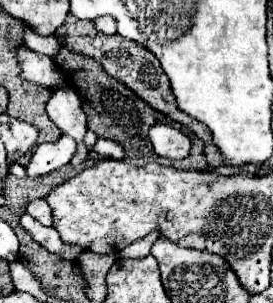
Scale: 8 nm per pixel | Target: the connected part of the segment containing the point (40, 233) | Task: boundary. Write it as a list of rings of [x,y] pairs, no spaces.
[[[22,213],[20,215],[20,225],[38,241],[38,243],[42,243],[48,251],[62,251],[62,253],[66,253],[68,257],[70,255],[74,255],[76,251],[80,251],[80,247],[78,245],[66,245],[66,243],[62,243],[62,239],[60,239],[60,235],[58,235],[58,231],[54,229],[54,227],[44,227],[40,221],[34,221],[28,213]]]

